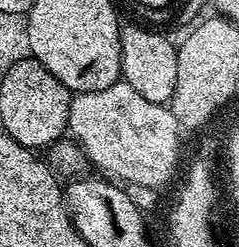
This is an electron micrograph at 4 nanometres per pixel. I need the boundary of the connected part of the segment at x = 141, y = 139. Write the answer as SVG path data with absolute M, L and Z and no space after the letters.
M124 80L116 81L108 88L100 88L96 92L74 94L70 99L69 137L81 146L87 161L100 169L97 171L122 184L131 182L164 187L178 166L178 129L180 123L170 111L169 105L144 100L144 96L140 96L140 92L136 92L136 88Z

